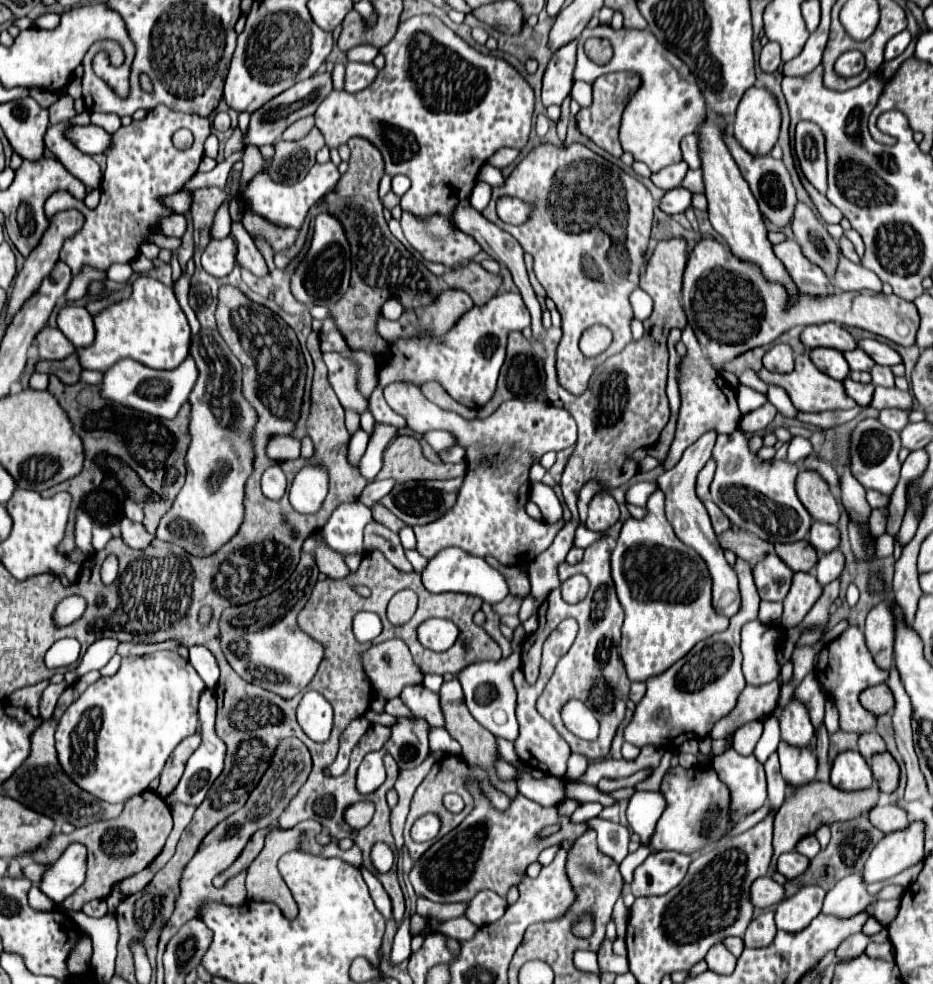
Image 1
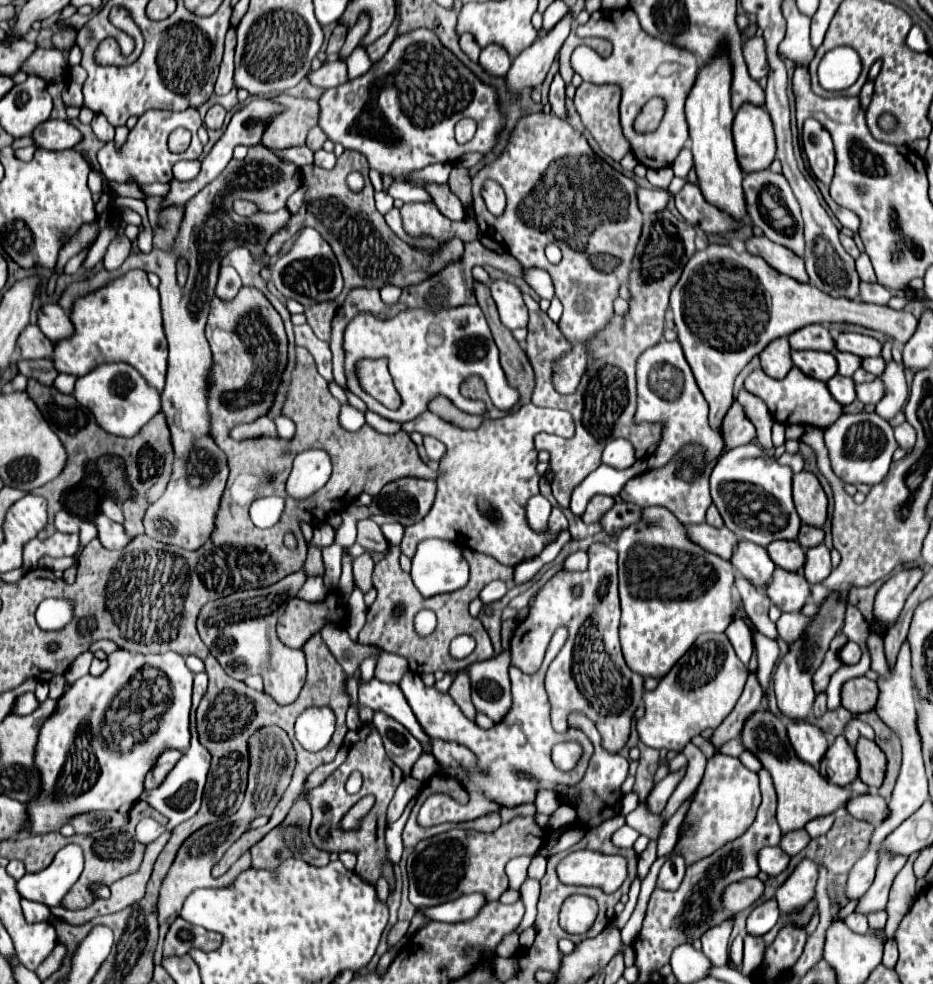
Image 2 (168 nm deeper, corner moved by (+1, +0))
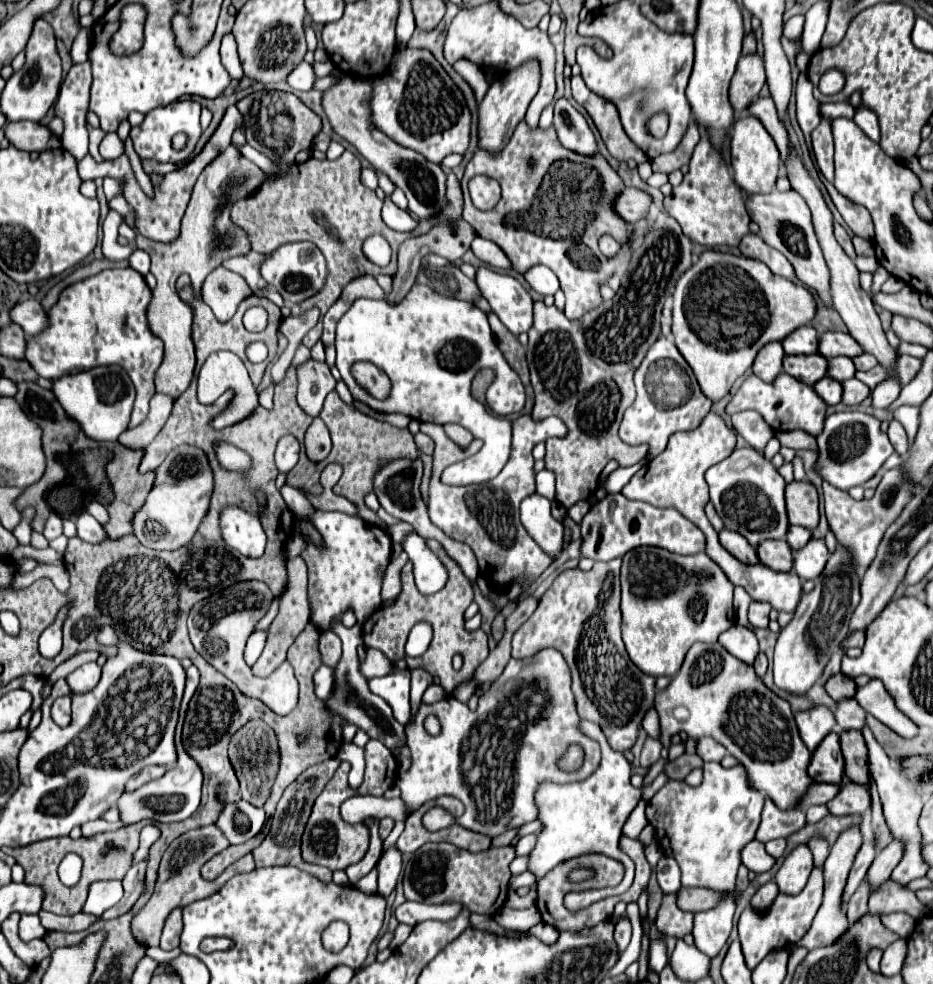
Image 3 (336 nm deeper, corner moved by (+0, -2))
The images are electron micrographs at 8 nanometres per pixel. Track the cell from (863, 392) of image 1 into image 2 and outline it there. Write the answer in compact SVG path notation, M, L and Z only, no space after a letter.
M834 376L826 382L830 394L844 406L844 404L850 404L856 400L856 394L854 394L854 380L852 378L842 378L842 376Z

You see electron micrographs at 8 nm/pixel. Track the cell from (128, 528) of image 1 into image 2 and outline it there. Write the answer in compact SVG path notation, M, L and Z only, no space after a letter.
M98 514L92 524L96 526L96 532L98 532L98 540L104 548L108 550L122 550L128 542L130 542L130 536L124 534L124 526L122 524L116 524L116 522L110 522L110 518Z

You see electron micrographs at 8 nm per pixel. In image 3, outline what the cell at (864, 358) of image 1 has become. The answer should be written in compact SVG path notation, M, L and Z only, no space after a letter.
M837 356L837 358L831 358L829 360L829 368L827 368L827 374L831 378L835 378L837 382L843 382L843 380L849 380L855 376L855 364L851 358L847 356Z

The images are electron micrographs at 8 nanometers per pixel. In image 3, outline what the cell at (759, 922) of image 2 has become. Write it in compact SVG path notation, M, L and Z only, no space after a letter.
M769 882L769 884L765 884L765 886L761 886L759 890L757 890L757 894L753 896L753 900L751 900L751 906L757 910L757 912L765 912L767 908L771 908L771 904L775 902L775 896L779 894L779 888L777 888L777 884L775 882Z

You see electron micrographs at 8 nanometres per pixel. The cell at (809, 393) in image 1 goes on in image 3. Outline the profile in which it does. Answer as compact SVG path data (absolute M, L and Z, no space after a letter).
M781 372L781 376L777 376L771 384L759 380L755 374L749 376L741 384L741 388L733 396L733 400L729 402L727 414L729 414L729 408L731 408L731 412L757 410L767 420L767 424L777 432L779 430L805 430L813 436L823 432L823 420L825 420L825 412L827 412L827 404L823 402L823 398L817 396L813 386L807 386L807 384L795 380L793 376L787 376L785 372Z

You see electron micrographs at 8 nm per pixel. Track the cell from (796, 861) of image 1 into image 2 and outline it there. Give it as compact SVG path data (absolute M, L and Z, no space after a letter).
M778 846L762 848L758 852L758 868L762 872L766 872L768 876L780 874L788 866L788 860L790 860L790 856L786 852L782 852Z

